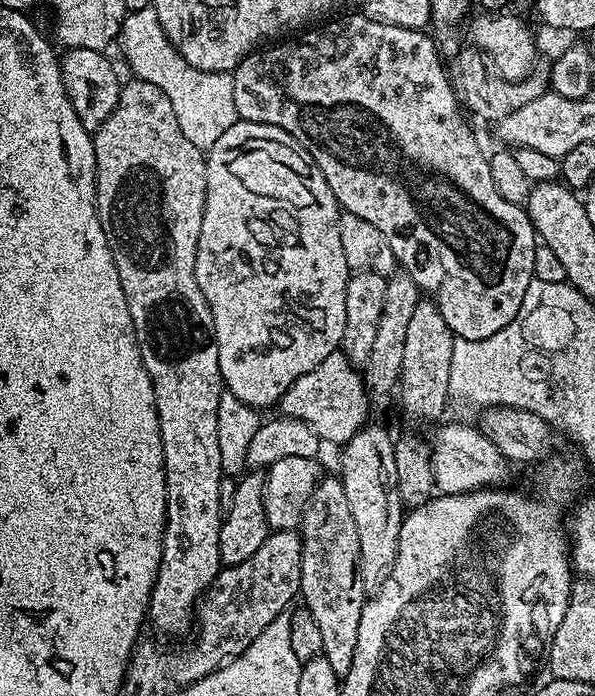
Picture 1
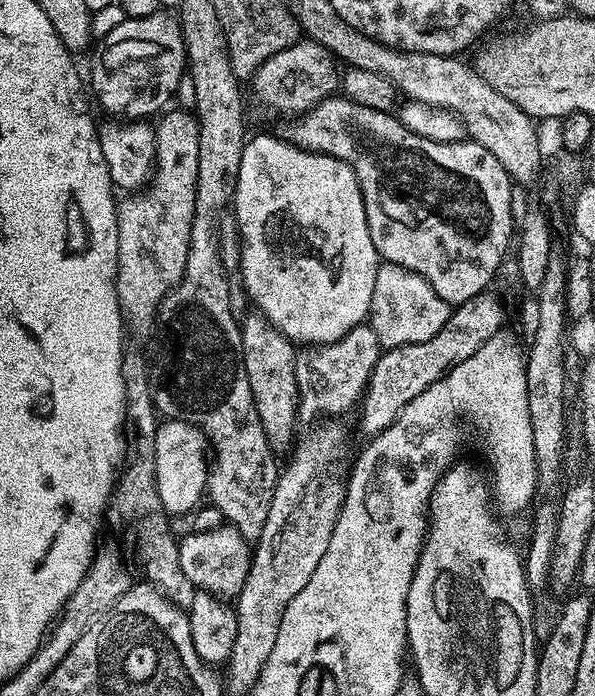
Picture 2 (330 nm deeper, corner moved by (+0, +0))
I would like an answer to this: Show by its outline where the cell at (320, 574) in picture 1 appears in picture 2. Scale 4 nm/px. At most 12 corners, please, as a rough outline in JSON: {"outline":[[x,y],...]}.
{"outline":[[242,320],[242,362],[266,442],[291,453],[302,397],[297,345]]}

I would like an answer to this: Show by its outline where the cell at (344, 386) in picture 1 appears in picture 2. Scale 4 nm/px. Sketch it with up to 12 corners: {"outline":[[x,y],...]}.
{"outline":[[184,420],[156,429],[156,493],[169,517],[205,499],[210,440]]}

